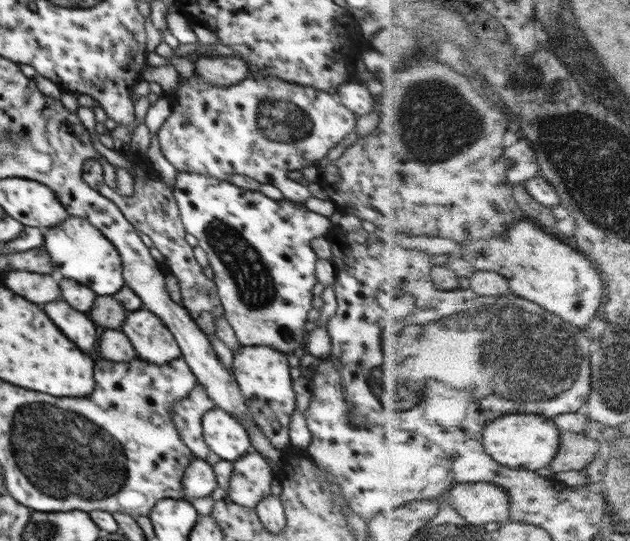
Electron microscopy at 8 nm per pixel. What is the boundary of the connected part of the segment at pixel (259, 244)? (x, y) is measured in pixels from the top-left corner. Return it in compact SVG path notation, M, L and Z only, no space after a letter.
M177 172L176 185L174 185L174 198L179 207L179 214L184 229L198 239L198 245L204 249L208 255L208 262L214 272L214 283L216 284L217 294L220 298L223 315L228 323L233 327L235 336L242 346L264 345L275 349L276 351L291 353L293 349L300 347L306 340L306 331L304 325L308 321L308 311L312 309L312 287L316 285L316 261L317 256L314 253L311 241L317 237L325 236L332 224L329 218L324 215L312 212L303 205L293 205L292 201L286 199L272 200L266 197L260 191L241 189L228 181L220 181L210 176L200 175L199 173Z

